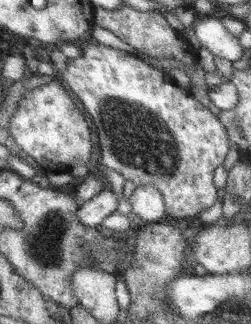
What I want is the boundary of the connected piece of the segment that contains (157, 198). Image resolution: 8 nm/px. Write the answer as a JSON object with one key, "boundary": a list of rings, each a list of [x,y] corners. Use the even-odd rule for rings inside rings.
{"boundary":[[[151,184],[138,186],[130,196],[134,214],[142,223],[158,223],[166,220],[165,199]]]}

